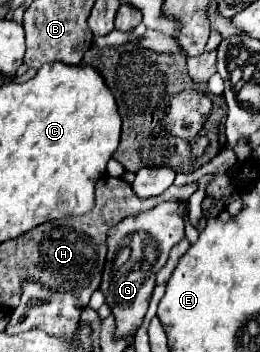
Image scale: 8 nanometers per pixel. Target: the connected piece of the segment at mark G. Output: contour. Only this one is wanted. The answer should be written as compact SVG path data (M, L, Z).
M162 202L152 210L128 216L110 230L106 268L102 272L102 292L116 316L116 336L136 332L148 310L154 290L154 276L166 264L170 250L184 238L186 202Z

